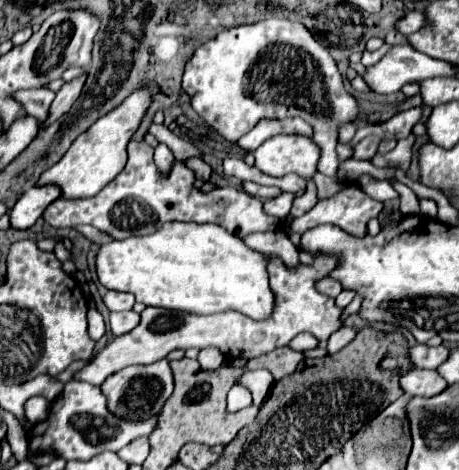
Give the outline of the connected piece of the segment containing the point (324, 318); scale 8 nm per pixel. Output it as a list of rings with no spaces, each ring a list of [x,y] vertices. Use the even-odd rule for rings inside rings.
[[[329,256],[315,258],[313,266],[301,264],[297,270],[289,270],[279,258],[269,258],[269,276],[271,276],[271,288],[277,294],[277,308],[269,320],[249,320],[247,316],[241,316],[237,312],[225,312],[217,316],[193,316],[187,312],[173,312],[165,308],[145,308],[141,314],[141,324],[133,328],[133,332],[115,338],[103,352],[99,352],[83,370],[75,374],[77,380],[85,380],[89,384],[101,386],[103,380],[131,364],[151,364],[161,358],[165,358],[171,350],[177,348],[207,348],[215,346],[219,348],[227,358],[255,358],[267,352],[273,352],[275,348],[287,346],[297,334],[309,332],[319,342],[325,342],[339,326],[341,310],[335,306],[335,300],[329,296],[323,296],[315,290],[315,280],[325,278],[325,272],[333,268],[337,262]]]

